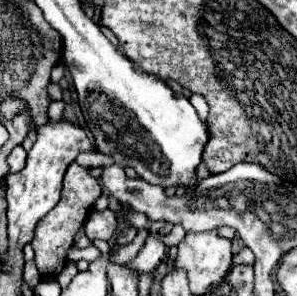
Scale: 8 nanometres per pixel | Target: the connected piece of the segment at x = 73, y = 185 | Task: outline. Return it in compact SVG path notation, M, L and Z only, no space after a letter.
M71 163L67 167L65 179L63 179L63 193L61 193L61 201L57 203L57 207L53 211L49 211L45 215L45 219L37 225L35 229L35 239L31 241L31 247L35 251L35 263L37 269L41 271L41 275L47 277L55 277L63 271L65 261L67 261L67 249L73 245L73 237L77 233L77 229L83 225L83 221L87 219L89 211L93 209L93 203L97 201L97 197L101 195L101 183L91 177L87 173L87 169L79 167L77 163Z

